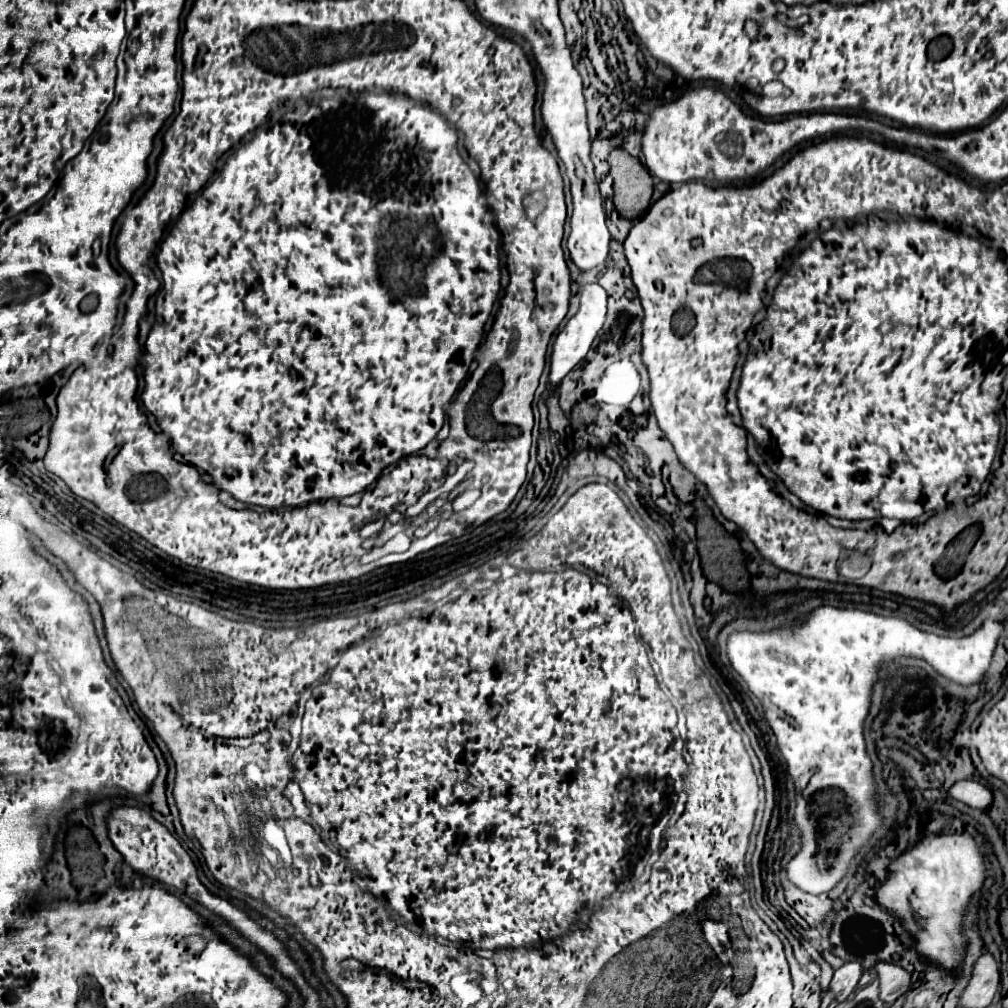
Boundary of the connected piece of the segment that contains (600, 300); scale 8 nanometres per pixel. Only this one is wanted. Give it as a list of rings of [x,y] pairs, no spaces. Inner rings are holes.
[[[587,284],[587,286],[583,286],[579,312],[565,324],[563,332],[559,332],[559,336],[555,338],[555,344],[553,344],[551,376],[549,376],[551,392],[553,392],[553,394],[557,392],[561,380],[563,380],[563,378],[585,358],[585,354],[589,352],[589,348],[591,348],[595,336],[597,336],[599,330],[603,328],[605,316],[607,316],[607,294],[605,294],[605,290],[603,290],[599,284]]]

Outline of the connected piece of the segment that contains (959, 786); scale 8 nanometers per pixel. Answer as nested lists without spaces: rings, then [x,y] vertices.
[[[965,779],[955,782],[951,786],[951,790],[947,792],[949,796],[953,796],[955,800],[961,800],[965,804],[969,804],[971,808],[981,808],[987,810],[993,804],[993,792],[989,786],[985,786],[983,782],[974,779]]]

